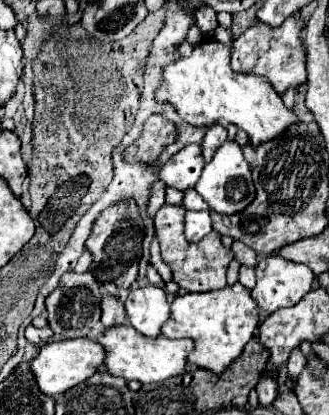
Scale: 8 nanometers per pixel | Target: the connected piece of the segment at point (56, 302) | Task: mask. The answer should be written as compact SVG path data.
M91 272L85 274L63 274L59 286L47 296L47 320L55 336L63 338L81 338L89 336L91 330L99 324L101 318L101 292L99 292L99 282Z

